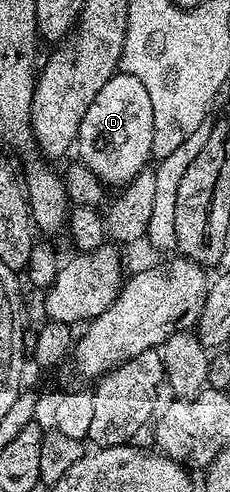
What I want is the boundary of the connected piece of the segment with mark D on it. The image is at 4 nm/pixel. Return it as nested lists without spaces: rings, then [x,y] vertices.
[[[116,73],[101,85],[101,89],[85,109],[85,117],[79,125],[79,137],[77,148],[79,147],[78,158],[104,185],[119,183],[126,185],[134,179],[138,171],[144,170],[148,166],[147,159],[152,158],[150,145],[153,141],[153,105],[149,105],[149,93],[145,93],[145,85],[137,81],[137,77],[126,73]]]

